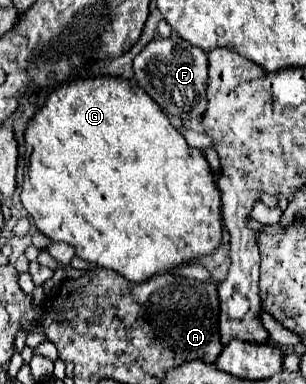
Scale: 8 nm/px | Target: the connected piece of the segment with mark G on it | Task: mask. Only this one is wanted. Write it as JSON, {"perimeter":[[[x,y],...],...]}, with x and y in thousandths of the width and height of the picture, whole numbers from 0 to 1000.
{"perimeter":[[[291,201],[186,227],[82,341],[95,445],[69,523],[114,591],[173,628],[212,628],[284,685],[369,701],[428,737],[467,737],[572,695],[696,664],[722,638],[722,503],[670,404],[618,383],[461,227],[382,201]]]}

